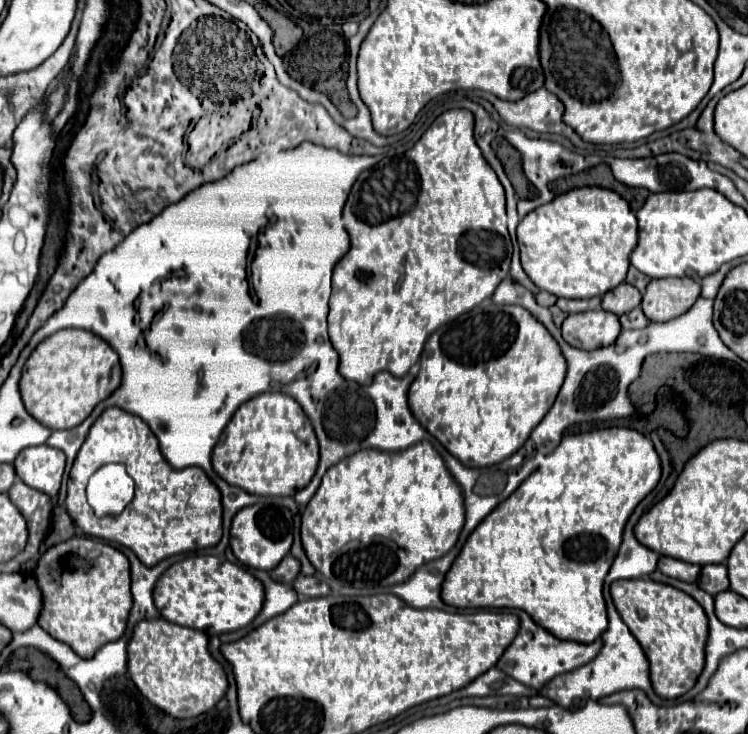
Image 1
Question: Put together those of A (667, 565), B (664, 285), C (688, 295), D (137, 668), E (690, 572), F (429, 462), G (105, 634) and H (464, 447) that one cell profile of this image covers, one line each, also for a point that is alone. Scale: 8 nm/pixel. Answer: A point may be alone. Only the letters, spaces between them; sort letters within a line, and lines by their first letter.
A E
B C
D
F
G
H

